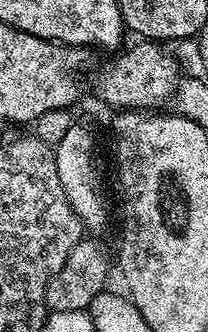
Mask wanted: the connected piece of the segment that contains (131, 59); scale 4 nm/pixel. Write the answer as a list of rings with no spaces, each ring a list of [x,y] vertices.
[[[142,39],[137,42],[139,45],[131,47],[127,53],[119,52],[112,61],[103,65],[102,70],[94,77],[94,89],[102,96],[106,105],[115,105],[118,111],[144,111],[149,107],[158,107],[166,96],[173,94],[180,84],[178,77],[178,61],[166,49],[161,49],[161,44],[150,39]]]

